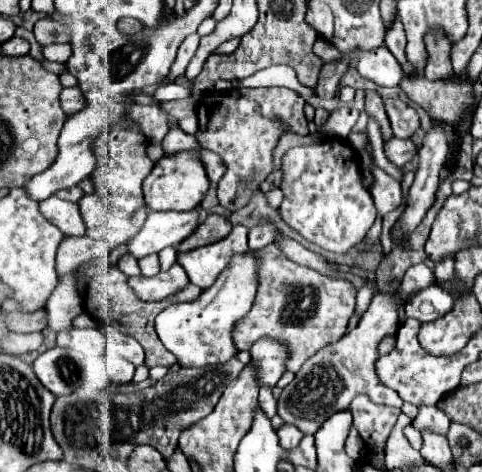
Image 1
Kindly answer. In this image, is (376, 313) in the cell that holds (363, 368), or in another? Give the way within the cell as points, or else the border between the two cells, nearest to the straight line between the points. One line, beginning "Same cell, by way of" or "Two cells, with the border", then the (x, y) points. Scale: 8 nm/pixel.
Same cell, by way of (359, 341)

